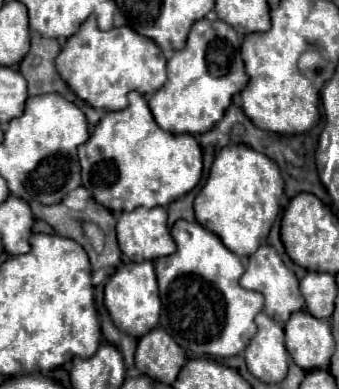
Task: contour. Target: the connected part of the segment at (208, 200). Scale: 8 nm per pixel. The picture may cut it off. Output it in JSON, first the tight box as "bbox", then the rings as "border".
{"bbox":[195,144,283,256],"border":[[[245,144],[225,146],[215,156],[209,178],[207,178],[205,186],[201,188],[199,196],[195,198],[195,218],[203,228],[217,234],[221,238],[221,242],[231,252],[235,252],[237,256],[251,256],[261,246],[261,240],[267,238],[269,228],[271,228],[273,220],[277,218],[281,210],[279,198],[282,195],[283,178],[281,178],[279,168],[277,168],[277,164],[273,160],[269,160],[265,154],[253,150],[253,148],[245,146]]]}

